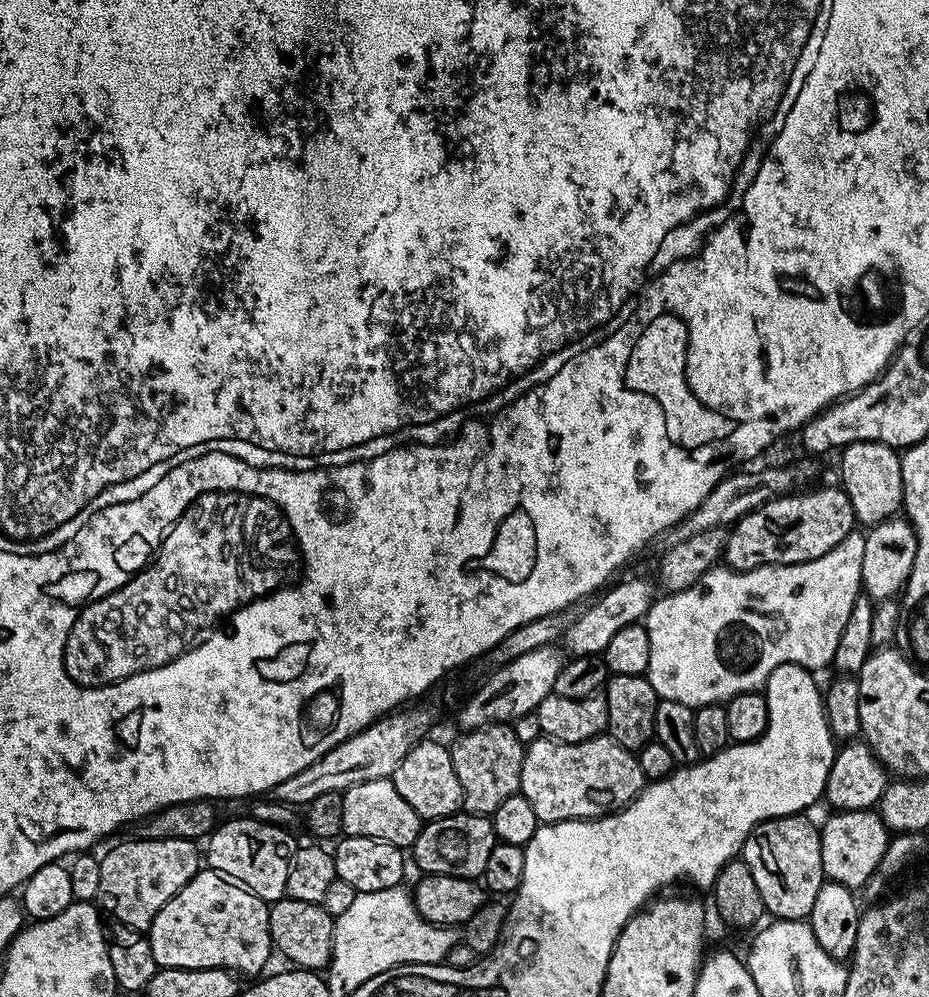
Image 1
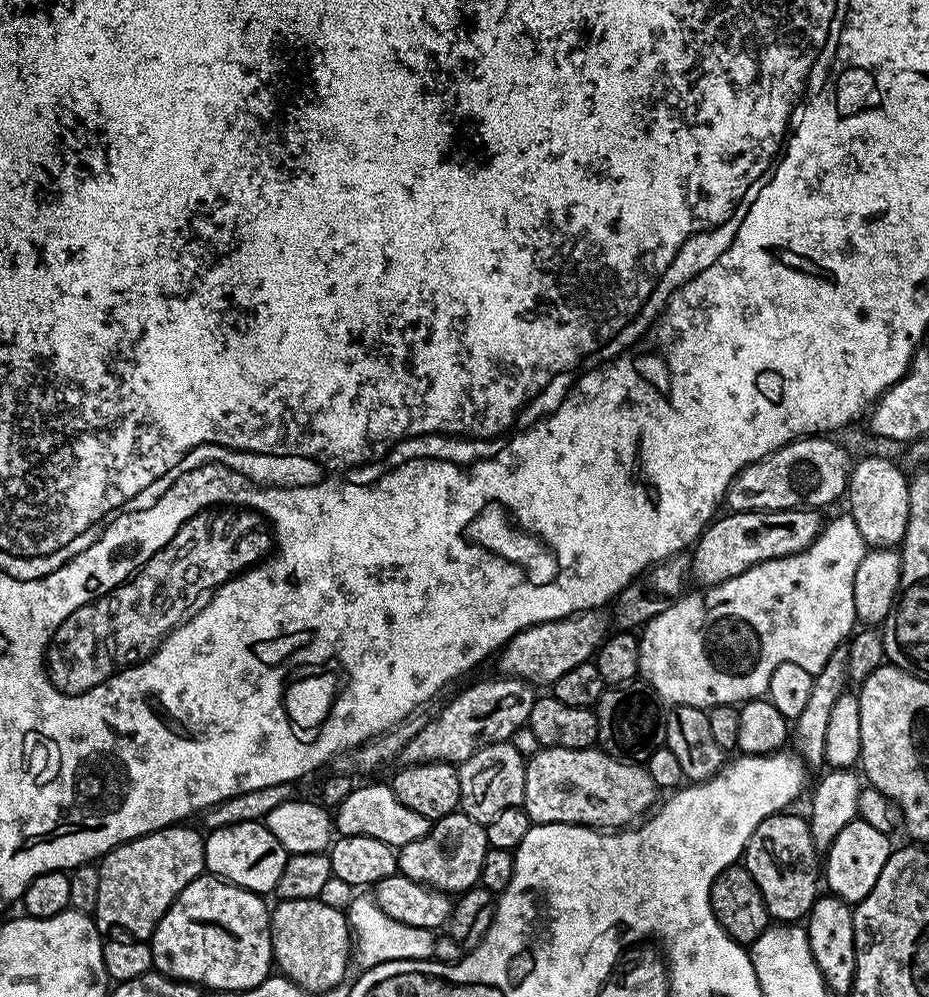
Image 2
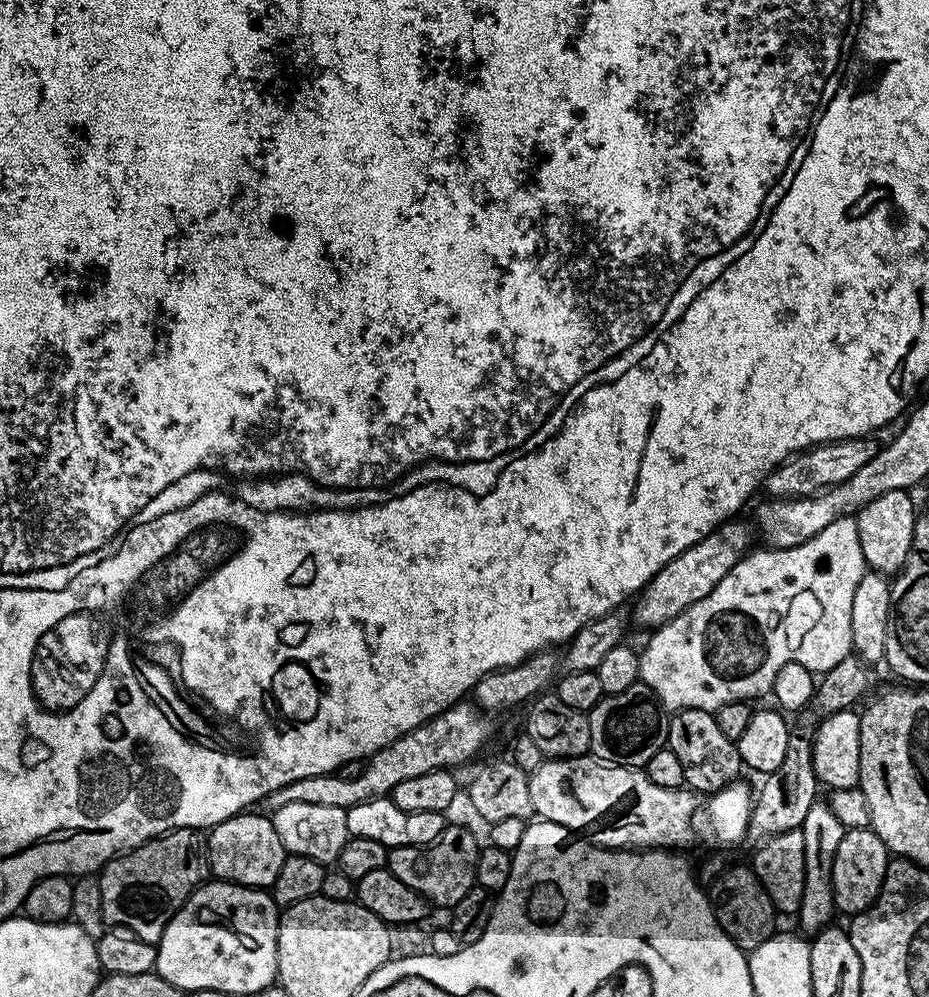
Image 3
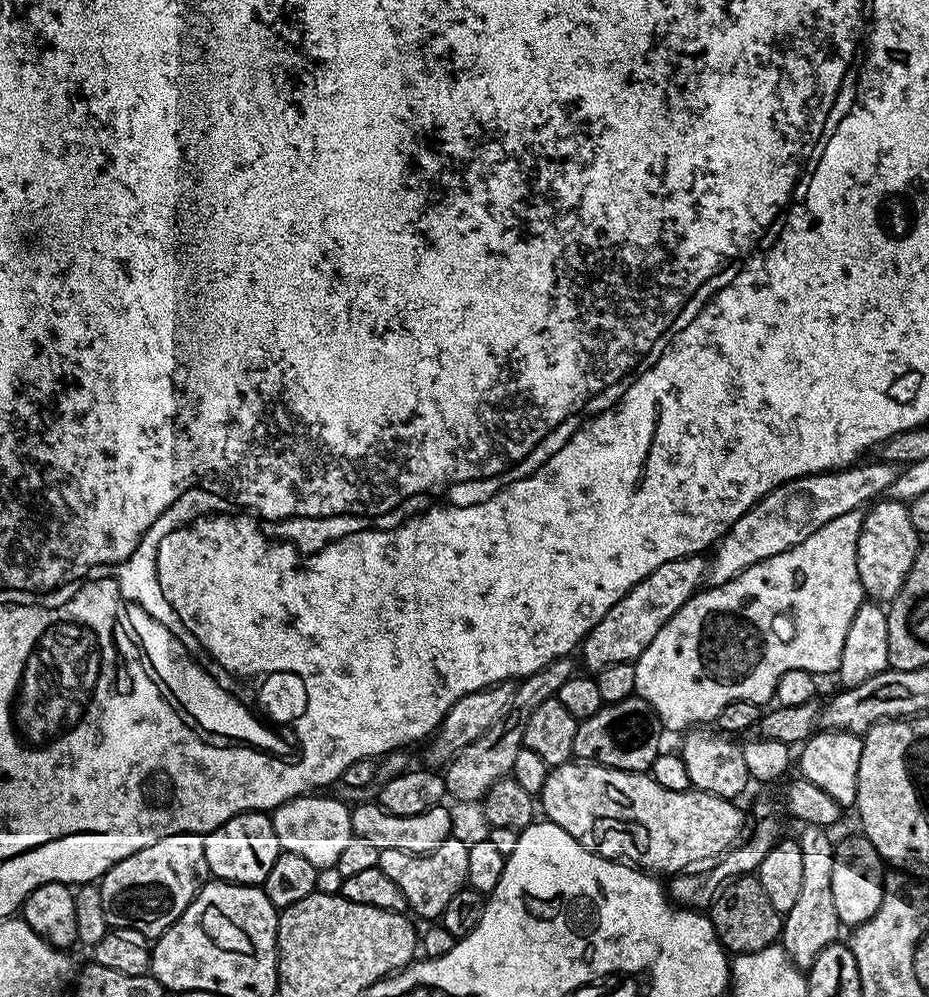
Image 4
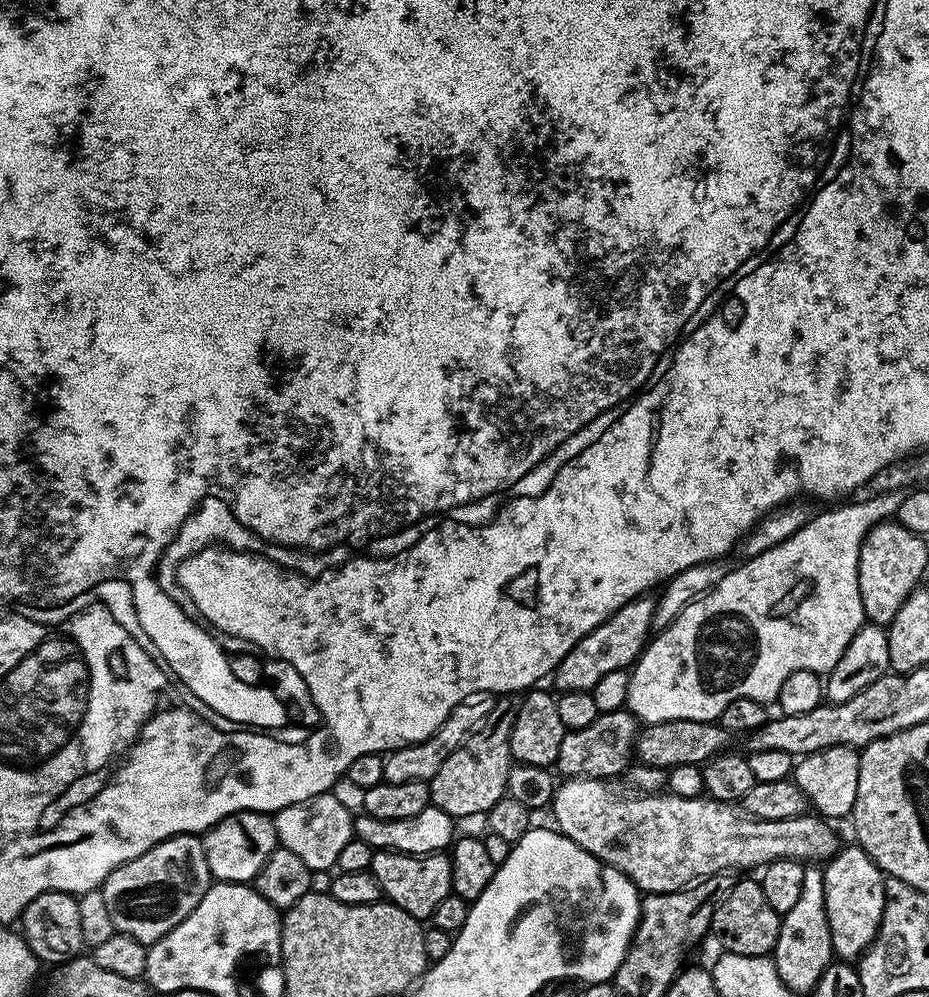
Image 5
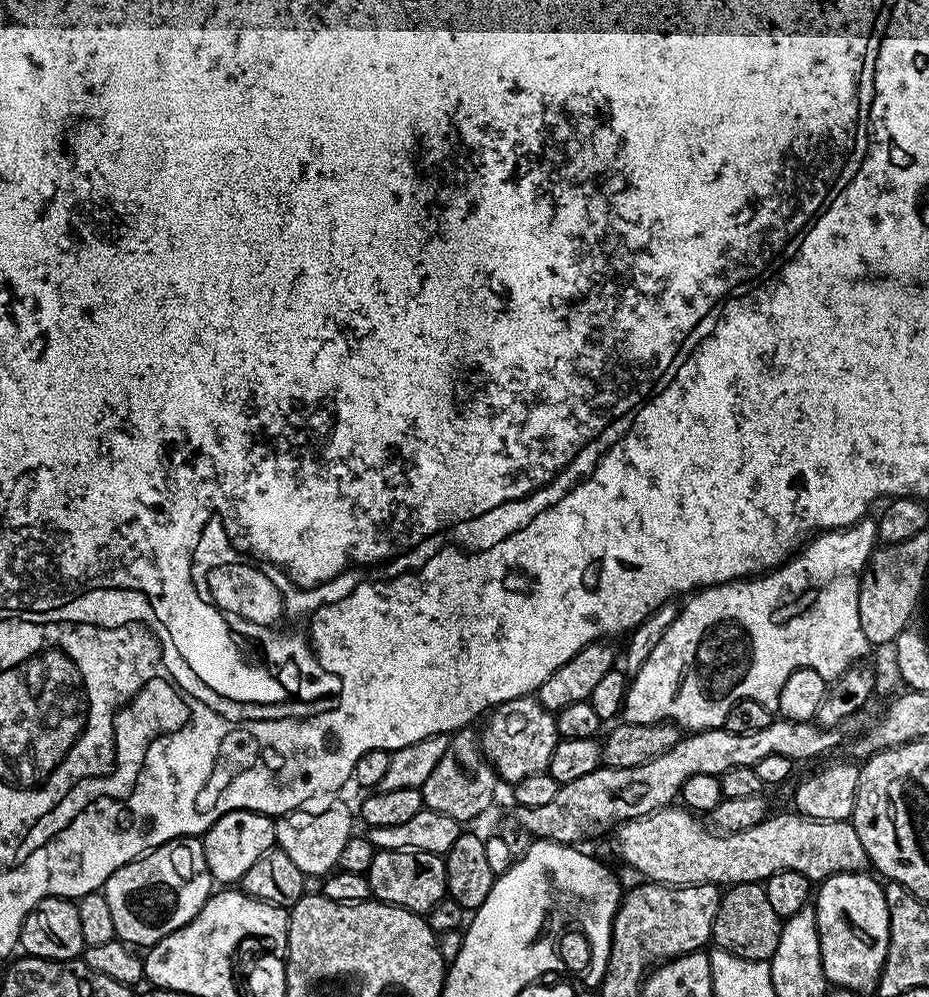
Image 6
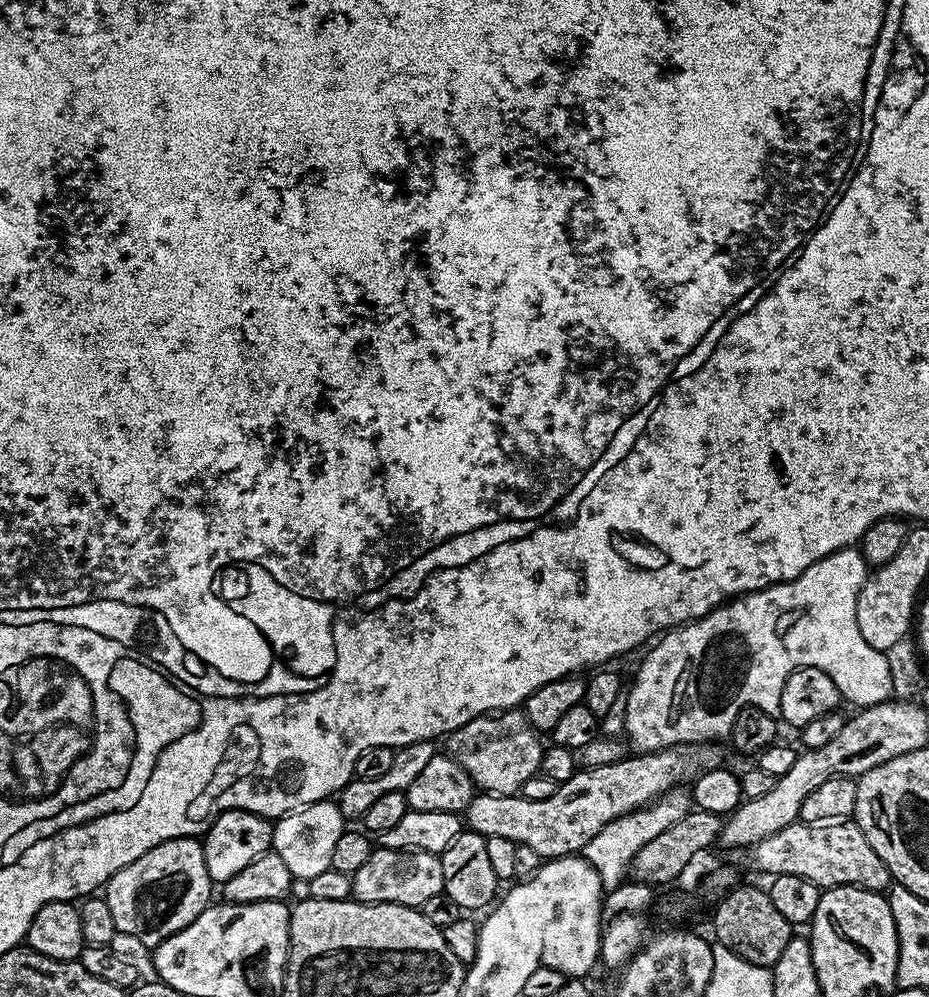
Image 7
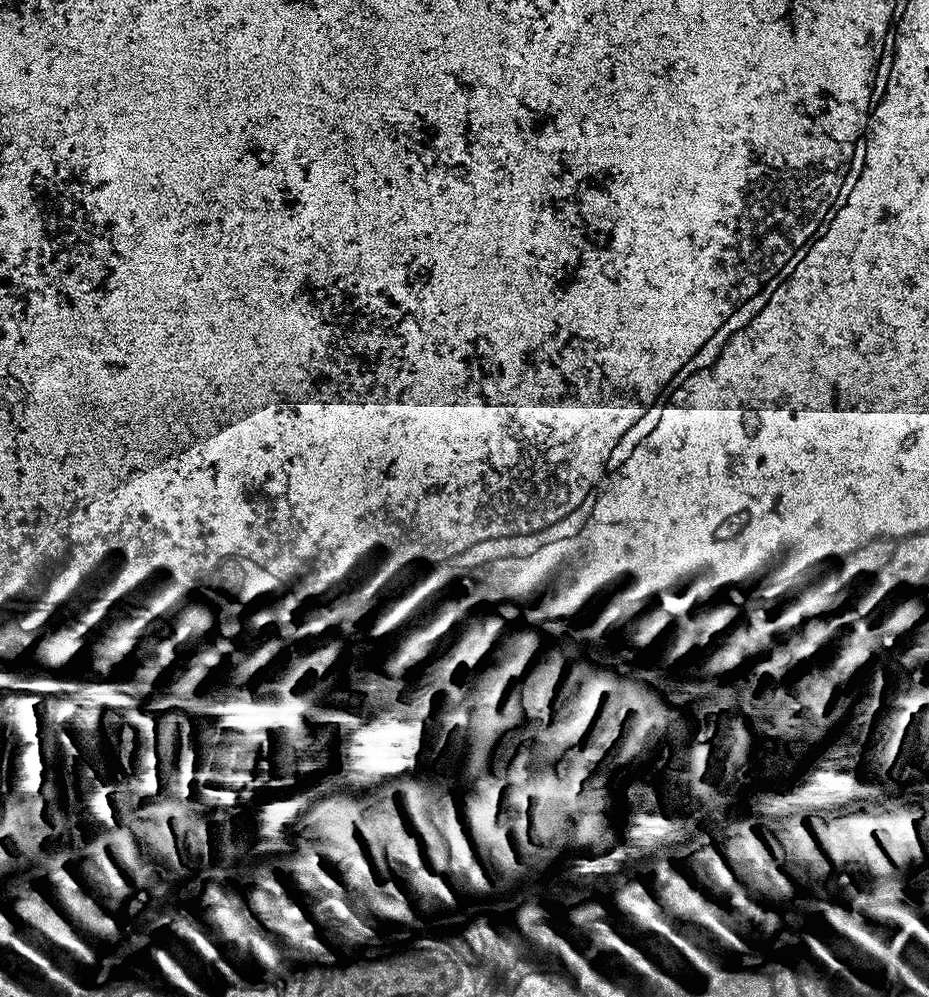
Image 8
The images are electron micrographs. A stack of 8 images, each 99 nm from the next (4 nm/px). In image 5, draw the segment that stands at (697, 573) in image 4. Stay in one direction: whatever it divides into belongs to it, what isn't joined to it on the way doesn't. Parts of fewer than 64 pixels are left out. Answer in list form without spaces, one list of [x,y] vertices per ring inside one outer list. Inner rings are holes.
[[[645,594],[631,600],[629,604],[623,604],[615,614],[606,618],[606,622],[594,626],[594,630],[583,636],[574,646],[574,650],[570,650],[570,654],[566,654],[566,658],[562,658],[562,662],[556,667],[555,691],[591,692],[604,675],[612,673],[613,670],[631,669],[649,643],[655,606],[656,600]]]

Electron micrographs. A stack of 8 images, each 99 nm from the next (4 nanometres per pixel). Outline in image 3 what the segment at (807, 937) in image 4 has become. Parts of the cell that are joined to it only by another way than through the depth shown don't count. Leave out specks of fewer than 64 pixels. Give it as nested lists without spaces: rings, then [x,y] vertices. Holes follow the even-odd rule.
[[[817,800],[812,804],[809,813],[800,827],[802,843],[806,846],[806,887],[802,890],[802,906],[798,913],[800,919],[799,931],[804,934],[815,934],[821,928],[833,923],[832,915],[837,915],[838,909],[834,898],[834,854],[838,854],[838,846],[846,829],[838,817],[830,810],[825,801]]]

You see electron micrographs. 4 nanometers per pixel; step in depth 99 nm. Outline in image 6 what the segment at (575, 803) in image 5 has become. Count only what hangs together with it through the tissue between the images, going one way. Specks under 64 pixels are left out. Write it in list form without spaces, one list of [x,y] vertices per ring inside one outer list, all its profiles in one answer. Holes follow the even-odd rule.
[[[669,806],[661,808],[659,812],[651,812],[649,816],[639,816],[637,820],[623,821],[615,829],[616,832],[616,848],[620,851],[620,856],[632,868],[637,868],[641,872],[643,879],[648,882],[655,882],[658,884],[670,884],[679,886],[682,884],[715,884],[717,886],[731,886],[734,884],[758,884],[765,880],[769,880],[774,874],[785,872],[786,870],[794,870],[800,872],[804,877],[813,882],[822,882],[828,876],[833,876],[839,872],[862,872],[869,867],[868,855],[862,846],[862,842],[858,838],[858,834],[854,830],[851,820],[811,820],[808,816],[801,816],[799,814],[791,814],[792,816],[776,816],[776,814],[769,815],[768,819],[762,821],[753,828],[742,830],[741,832],[725,831],[721,834],[716,830],[704,829],[703,819],[697,818],[693,813],[685,810],[680,806]]]

